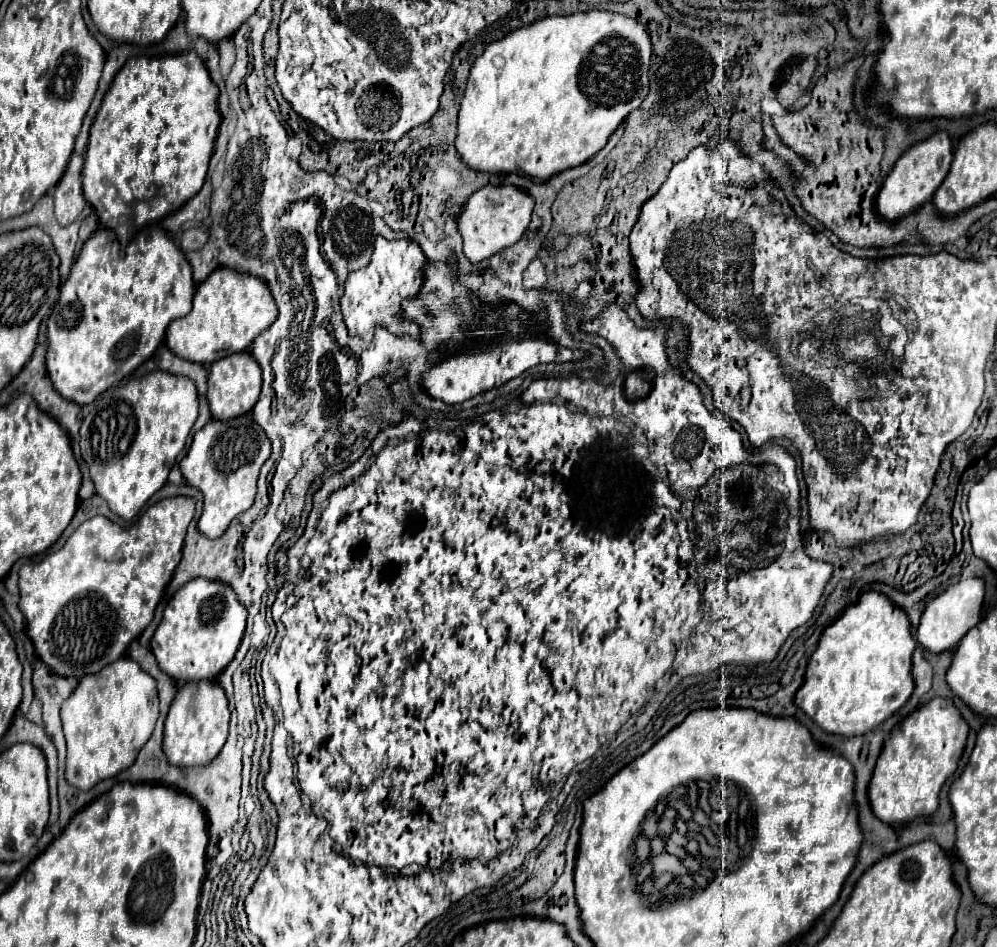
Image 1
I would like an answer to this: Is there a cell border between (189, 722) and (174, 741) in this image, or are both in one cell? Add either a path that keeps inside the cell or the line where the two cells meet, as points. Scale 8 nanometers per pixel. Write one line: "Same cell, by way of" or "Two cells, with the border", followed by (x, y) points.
Same cell, by way of (181, 741)

